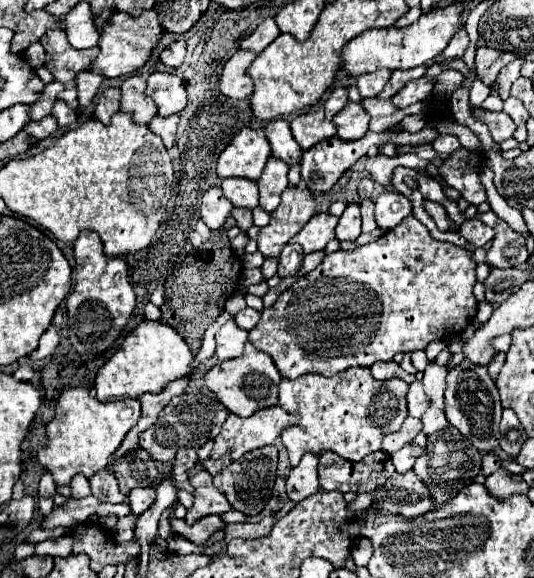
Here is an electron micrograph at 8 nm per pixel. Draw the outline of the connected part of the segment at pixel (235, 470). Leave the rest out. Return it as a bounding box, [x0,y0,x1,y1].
[214,445,278,515]

